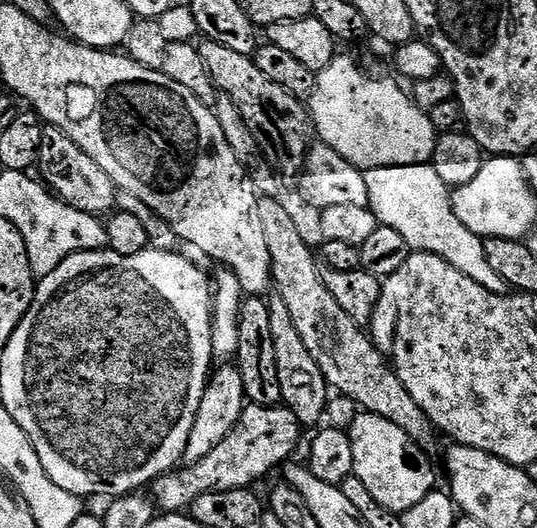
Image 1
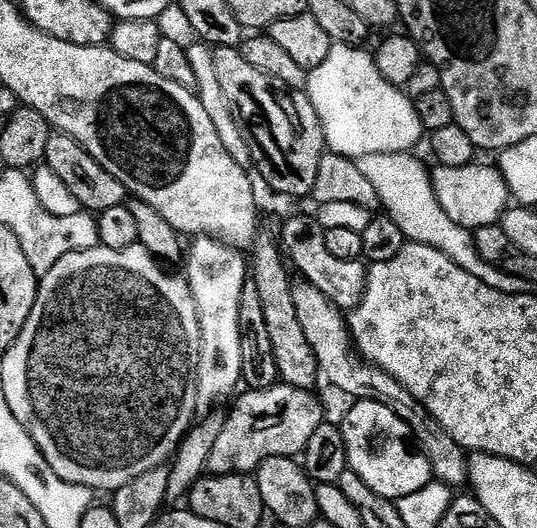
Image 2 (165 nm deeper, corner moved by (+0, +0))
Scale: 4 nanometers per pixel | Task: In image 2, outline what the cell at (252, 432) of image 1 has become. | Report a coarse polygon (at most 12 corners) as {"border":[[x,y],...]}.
{"border":[[283,382],[245,391],[221,427],[207,471],[255,473],[296,458],[324,408]]}

